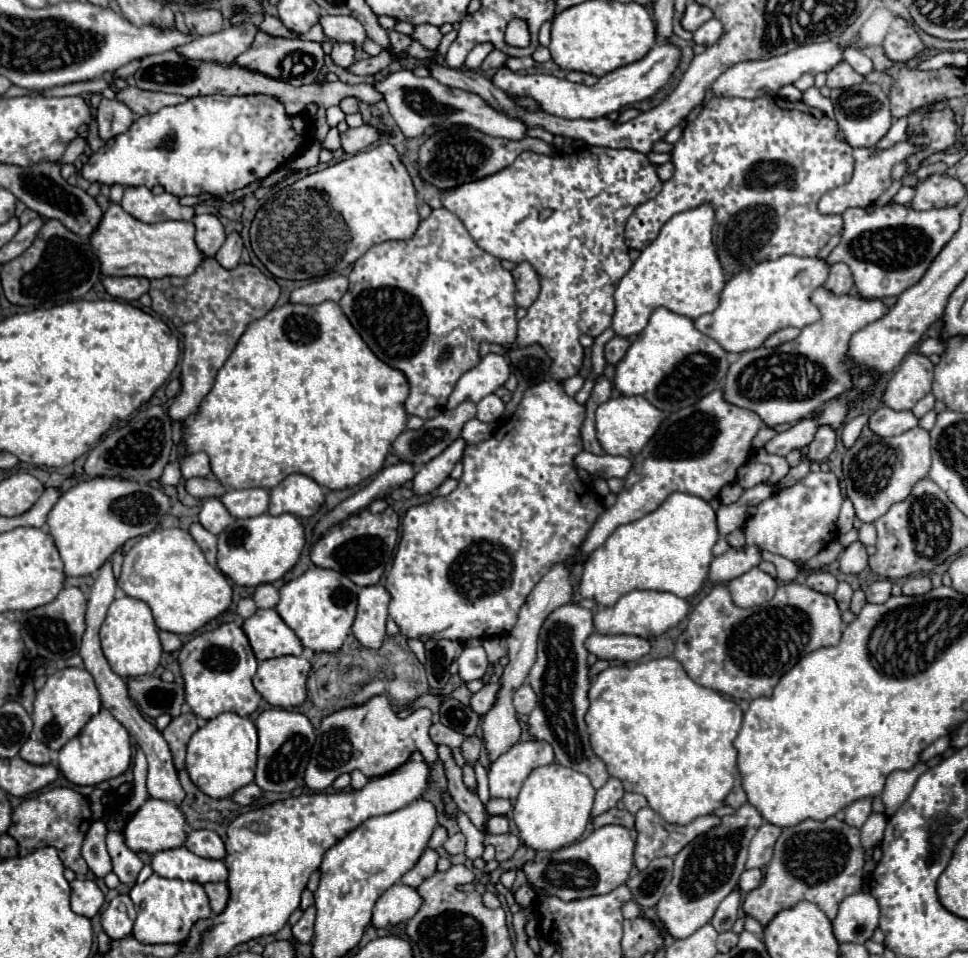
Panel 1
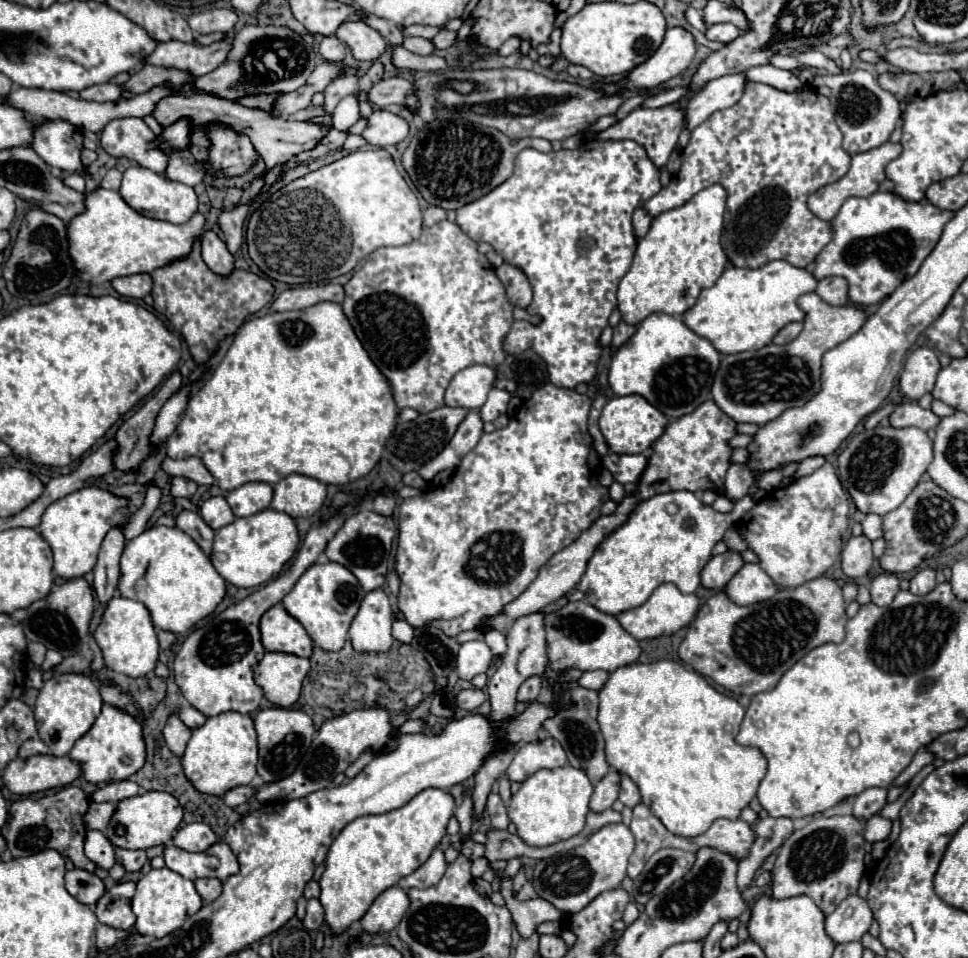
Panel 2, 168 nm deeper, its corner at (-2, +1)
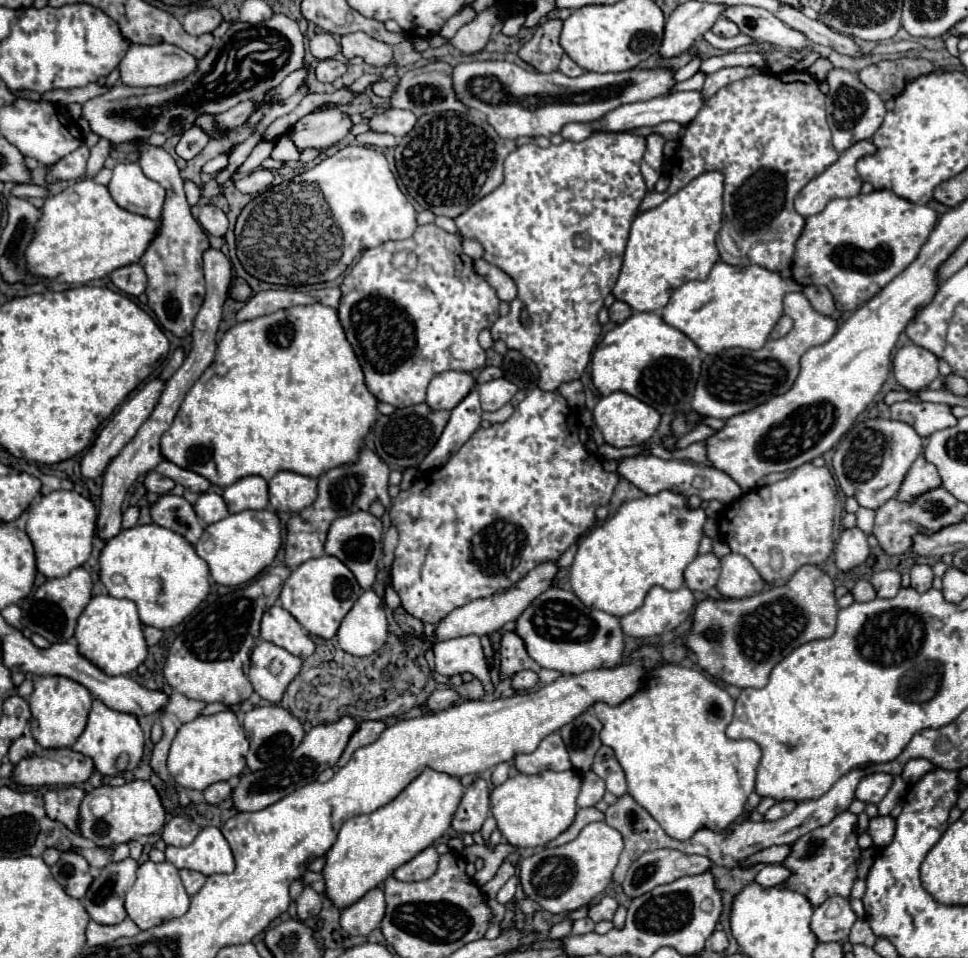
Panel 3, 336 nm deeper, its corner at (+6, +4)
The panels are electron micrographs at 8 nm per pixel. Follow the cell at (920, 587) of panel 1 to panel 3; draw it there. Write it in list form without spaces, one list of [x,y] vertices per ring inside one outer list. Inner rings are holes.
[[[914,565],[910,571],[910,579],[912,579],[910,587],[924,593],[926,589],[932,587],[932,577],[934,575],[932,575],[932,569],[928,565]]]

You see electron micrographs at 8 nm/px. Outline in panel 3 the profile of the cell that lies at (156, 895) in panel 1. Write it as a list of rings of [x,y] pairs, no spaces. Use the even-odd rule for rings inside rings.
[[[146,861],[138,867],[138,877],[136,883],[132,885],[132,889],[126,893],[126,911],[128,917],[144,931],[150,927],[160,925],[162,921],[170,921],[176,917],[182,917],[190,907],[190,897],[182,885],[180,873],[174,865],[170,865],[168,861],[164,863],[154,863],[154,861]]]

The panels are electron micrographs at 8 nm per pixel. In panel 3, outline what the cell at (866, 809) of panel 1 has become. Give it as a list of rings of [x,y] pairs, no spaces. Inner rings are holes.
[[[872,773],[864,777],[856,787],[856,799],[862,803],[880,803],[892,785],[892,775]]]

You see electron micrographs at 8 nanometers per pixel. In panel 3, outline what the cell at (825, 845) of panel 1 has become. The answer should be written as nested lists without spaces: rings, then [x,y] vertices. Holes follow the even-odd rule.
[[[850,811],[838,813],[828,827],[816,827],[814,831],[802,835],[790,845],[788,857],[780,863],[792,871],[792,875],[782,883],[782,887],[798,891],[808,897],[808,901],[818,907],[832,895],[848,897],[856,881],[856,861],[860,857],[860,847],[856,843],[856,823],[858,817]]]

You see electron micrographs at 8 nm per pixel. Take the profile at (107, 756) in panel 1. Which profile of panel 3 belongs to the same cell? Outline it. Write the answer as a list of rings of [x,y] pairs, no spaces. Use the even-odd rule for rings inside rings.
[[[96,699],[92,703],[88,725],[86,725],[84,733],[78,737],[78,741],[72,745],[72,749],[90,757],[94,761],[94,769],[100,771],[102,775],[116,775],[114,763],[116,763],[120,753],[128,753],[128,757],[130,757],[128,769],[134,769],[140,763],[142,753],[144,753],[144,733],[142,733],[134,715],[114,711],[114,709],[106,707],[102,701]]]

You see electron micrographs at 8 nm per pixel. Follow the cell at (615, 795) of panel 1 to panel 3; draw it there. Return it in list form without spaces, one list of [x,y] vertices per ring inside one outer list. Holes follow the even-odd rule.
[[[588,771],[582,775],[582,789],[578,795],[578,807],[594,807],[606,793],[604,781],[594,773]]]

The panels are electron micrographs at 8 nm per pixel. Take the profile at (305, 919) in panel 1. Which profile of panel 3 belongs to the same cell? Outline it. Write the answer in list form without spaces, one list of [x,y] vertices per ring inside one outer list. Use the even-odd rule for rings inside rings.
[[[304,887],[302,895],[296,901],[296,907],[298,907],[298,917],[302,921],[308,921],[308,919],[312,919],[312,917],[316,917],[320,913],[322,897],[312,887]]]

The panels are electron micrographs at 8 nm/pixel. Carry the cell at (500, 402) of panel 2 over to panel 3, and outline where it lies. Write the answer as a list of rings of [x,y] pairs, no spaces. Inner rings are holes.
[[[494,379],[494,381],[478,385],[482,411],[498,411],[516,395],[516,391],[518,387],[506,379]]]

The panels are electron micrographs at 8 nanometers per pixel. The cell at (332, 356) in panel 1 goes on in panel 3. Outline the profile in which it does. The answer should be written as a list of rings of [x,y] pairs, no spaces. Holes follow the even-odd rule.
[[[310,303],[310,305],[296,305],[296,307],[288,307],[288,309],[280,309],[276,313],[270,315],[262,315],[256,317],[252,321],[242,321],[236,323],[234,327],[230,327],[224,337],[218,343],[218,351],[216,357],[212,361],[212,365],[202,373],[202,377],[190,387],[190,391],[186,393],[186,399],[180,405],[180,411],[172,423],[172,427],[162,435],[160,441],[160,449],[162,455],[176,463],[178,467],[190,469],[202,477],[206,477],[210,483],[220,485],[220,487],[228,487],[234,481],[248,477],[248,475],[260,475],[266,481],[270,477],[274,477],[274,473],[278,471],[294,471],[300,475],[308,475],[308,477],[320,477],[322,473],[340,467],[340,465],[352,465],[354,461],[358,461],[362,443],[366,439],[366,435],[370,433],[372,425],[376,423],[376,405],[378,399],[366,389],[366,381],[364,381],[364,373],[362,367],[354,355],[352,345],[348,343],[344,329],[338,321],[338,311],[332,307],[326,307],[322,303]]]

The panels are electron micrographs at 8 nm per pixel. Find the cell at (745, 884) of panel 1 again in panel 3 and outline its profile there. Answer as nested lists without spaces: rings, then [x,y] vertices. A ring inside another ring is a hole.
[[[764,865],[758,871],[754,881],[762,887],[776,887],[776,885],[782,885],[782,881],[786,881],[788,875],[790,875],[790,871],[782,865]]]

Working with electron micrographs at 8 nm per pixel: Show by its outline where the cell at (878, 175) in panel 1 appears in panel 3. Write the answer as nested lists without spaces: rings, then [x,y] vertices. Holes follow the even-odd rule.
[[[858,141],[858,143],[854,143],[850,149],[846,149],[846,151],[840,155],[840,159],[838,159],[834,165],[830,165],[822,175],[818,175],[816,179],[812,179],[812,181],[798,193],[798,197],[796,197],[796,201],[794,201],[796,211],[798,211],[802,217],[812,217],[812,215],[822,213],[824,207],[826,207],[832,199],[836,199],[836,197],[854,197],[854,195],[858,195],[860,189],[862,189],[862,179],[860,179],[860,175],[858,175],[858,171],[856,171],[856,161],[862,159],[862,157],[866,157],[866,155],[872,155],[872,153],[876,153],[876,151],[878,151],[878,149],[876,149],[876,145],[874,145],[872,141]]]

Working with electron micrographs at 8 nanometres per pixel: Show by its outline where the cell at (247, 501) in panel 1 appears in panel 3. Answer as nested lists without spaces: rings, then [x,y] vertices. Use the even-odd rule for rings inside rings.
[[[252,475],[238,479],[222,493],[228,511],[240,513],[244,509],[266,509],[268,507],[268,485],[262,477]]]

